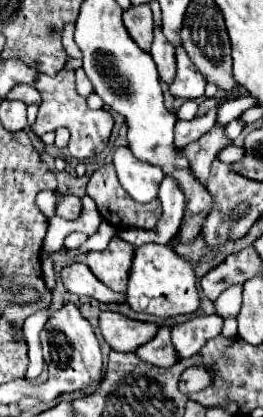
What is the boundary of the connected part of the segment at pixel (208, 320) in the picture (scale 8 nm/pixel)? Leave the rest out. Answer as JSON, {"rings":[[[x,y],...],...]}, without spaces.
{"rings":[[[194,315],[192,319],[172,327],[172,343],[182,359],[196,355],[204,343],[216,337],[222,329],[218,315]]]}

